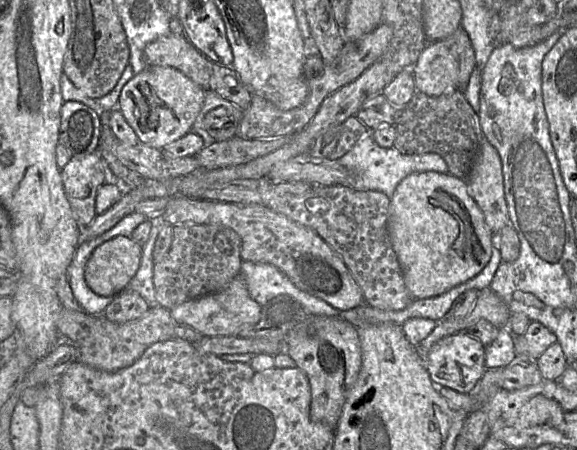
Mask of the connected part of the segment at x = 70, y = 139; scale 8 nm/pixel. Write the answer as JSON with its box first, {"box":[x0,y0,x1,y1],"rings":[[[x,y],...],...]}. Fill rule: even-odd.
{"box":[59,101,101,156],"rings":[[[76,101],[64,102],[59,143],[68,149],[71,156],[99,152],[101,132],[101,111]]]}

